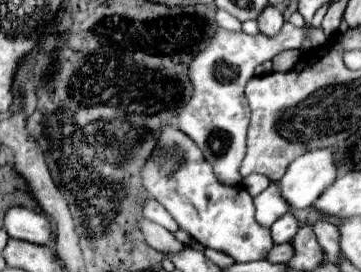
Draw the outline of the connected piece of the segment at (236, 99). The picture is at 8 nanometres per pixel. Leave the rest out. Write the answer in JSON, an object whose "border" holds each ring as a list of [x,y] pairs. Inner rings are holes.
{"border":[[[285,23],[283,29],[273,35],[265,37],[263,33],[247,35],[243,31],[227,31],[217,27],[215,35],[211,37],[209,45],[199,51],[189,63],[189,81],[193,85],[191,99],[183,105],[177,115],[177,127],[187,133],[205,153],[205,159],[211,161],[217,179],[225,185],[239,185],[241,183],[241,161],[245,157],[245,129],[249,125],[249,107],[245,105],[245,85],[253,77],[253,69],[275,57],[275,53],[285,49],[299,49],[303,41],[303,33],[309,33],[313,47],[321,47],[327,41],[323,29],[299,29],[291,23]]]}

